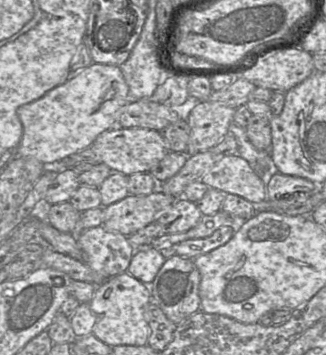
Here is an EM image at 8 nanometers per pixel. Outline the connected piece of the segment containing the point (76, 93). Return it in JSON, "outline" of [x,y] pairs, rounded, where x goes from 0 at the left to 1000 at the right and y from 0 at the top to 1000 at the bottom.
{"outline":[[[282,177],[242,203],[218,206],[215,183],[215,214],[196,234],[160,248],[126,276],[52,307],[71,375],[49,437],[110,445],[135,465],[175,462],[199,442],[279,414],[294,386],[316,369],[377,361],[356,346],[356,315],[399,282],[396,251],[368,186]]]}

